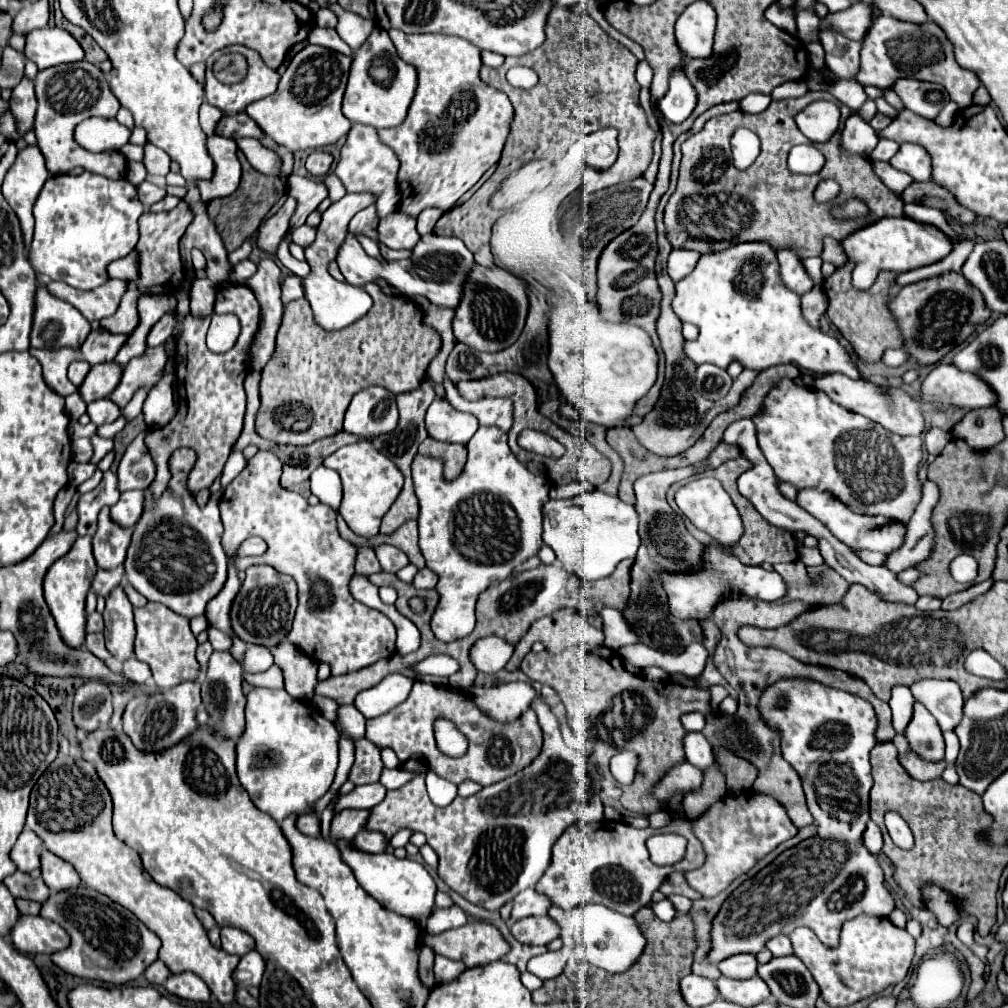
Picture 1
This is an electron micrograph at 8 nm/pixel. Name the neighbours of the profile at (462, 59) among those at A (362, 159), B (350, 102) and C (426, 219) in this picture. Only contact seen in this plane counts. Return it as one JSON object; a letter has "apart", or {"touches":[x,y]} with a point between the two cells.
{"A":{"touches":[399,165]},"B":{"touches":[416,81]},"C":{"touches":[430,207]}}

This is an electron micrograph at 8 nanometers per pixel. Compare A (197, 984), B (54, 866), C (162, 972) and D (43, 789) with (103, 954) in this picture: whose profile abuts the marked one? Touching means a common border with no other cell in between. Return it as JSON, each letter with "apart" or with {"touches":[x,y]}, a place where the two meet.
{"A":"apart","B":{"touches":[66,889]},"C":{"touches":[149,966]},"D":{"touches":[129,911]}}

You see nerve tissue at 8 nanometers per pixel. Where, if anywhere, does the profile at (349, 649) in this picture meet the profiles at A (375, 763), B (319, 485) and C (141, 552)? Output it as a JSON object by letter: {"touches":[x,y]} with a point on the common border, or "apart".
{"A":"apart","B":{"touches":[329,506]},"C":{"touches":[221,540]}}

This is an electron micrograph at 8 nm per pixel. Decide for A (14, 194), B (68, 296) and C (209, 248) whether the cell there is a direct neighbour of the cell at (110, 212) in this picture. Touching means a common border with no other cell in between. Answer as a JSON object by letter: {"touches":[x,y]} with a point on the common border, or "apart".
{"A":{"touches":[32,211]},"B":{"touches":[76,287]},"C":"apart"}

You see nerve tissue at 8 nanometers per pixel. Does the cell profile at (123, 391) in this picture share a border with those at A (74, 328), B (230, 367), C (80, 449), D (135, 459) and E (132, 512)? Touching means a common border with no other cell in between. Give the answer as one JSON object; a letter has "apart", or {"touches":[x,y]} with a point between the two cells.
{"A":"apart","B":{"touches":[155,344]},"C":"apart","D":"apart","E":"apart"}

